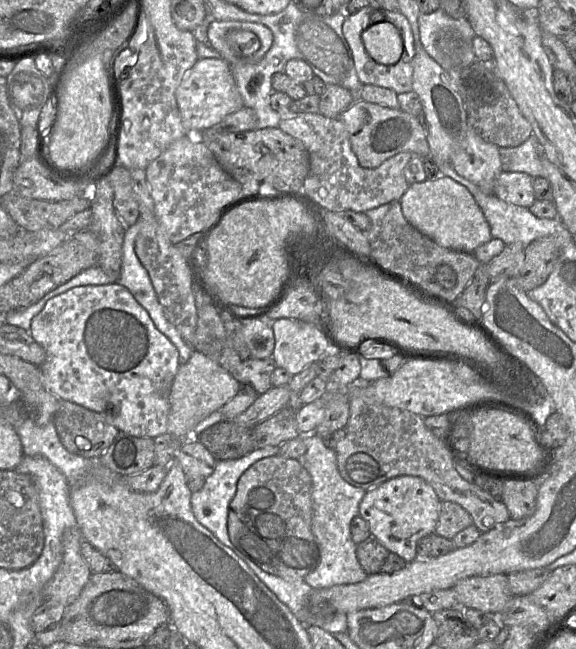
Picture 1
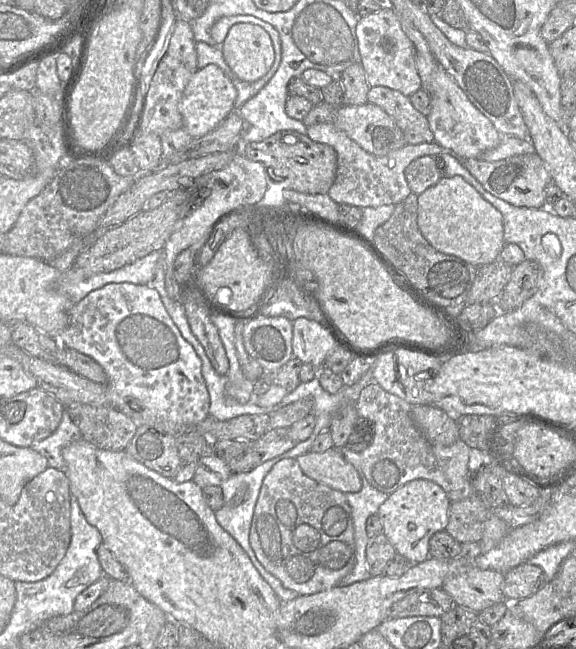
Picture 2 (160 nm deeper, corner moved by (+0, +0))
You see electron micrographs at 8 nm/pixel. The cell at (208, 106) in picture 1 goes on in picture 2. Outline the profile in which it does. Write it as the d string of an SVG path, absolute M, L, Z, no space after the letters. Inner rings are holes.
M215 64L198 69L186 85L180 98L179 109L183 128L193 138L200 138L219 126L234 110L237 89L226 74Z

